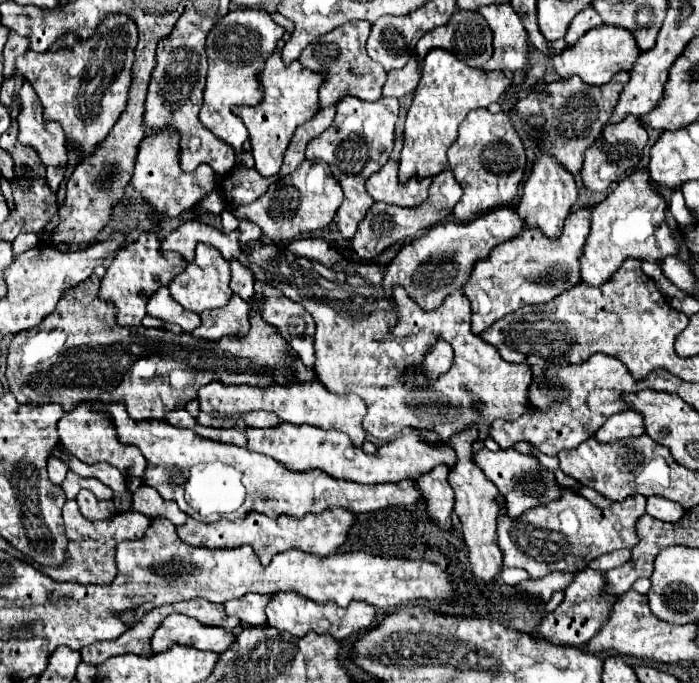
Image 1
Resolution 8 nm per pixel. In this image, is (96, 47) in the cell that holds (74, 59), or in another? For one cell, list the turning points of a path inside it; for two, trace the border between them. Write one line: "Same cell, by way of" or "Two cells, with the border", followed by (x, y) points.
Same cell, by way of (85, 50)

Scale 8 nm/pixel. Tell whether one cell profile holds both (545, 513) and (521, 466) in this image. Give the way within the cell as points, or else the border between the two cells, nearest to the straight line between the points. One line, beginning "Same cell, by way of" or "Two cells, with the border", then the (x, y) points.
Two cells, with the border (517, 519), (523, 515), (523, 512), (526, 512), (529, 508), (534, 508), (537, 504), (548, 504), (553, 500), (558, 500), (560, 498), (559, 485)

